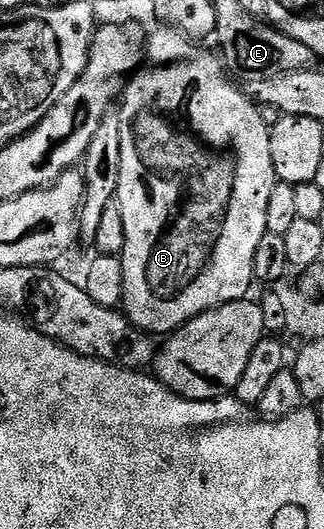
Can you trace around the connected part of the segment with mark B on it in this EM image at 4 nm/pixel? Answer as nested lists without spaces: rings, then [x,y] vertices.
[[[163,26],[158,30],[160,32],[153,33],[146,41],[145,52],[159,65],[144,67],[130,77],[117,110],[129,110],[129,114],[133,114],[135,108],[143,108],[151,98],[155,98],[161,108],[175,108],[191,90],[191,116],[197,130],[213,144],[225,146],[231,142],[239,152],[239,160],[137,160],[125,112],[117,112],[121,134],[121,182],[117,182],[115,198],[125,221],[125,246],[121,253],[125,294],[121,311],[132,326],[155,338],[174,334],[181,325],[209,310],[234,300],[248,299],[250,292],[247,291],[256,283],[253,257],[261,238],[267,233],[265,214],[273,186],[277,183],[271,153],[271,129],[268,121],[263,121],[260,105],[228,75],[216,53],[214,56],[198,48],[195,45],[198,43],[173,28]]]

